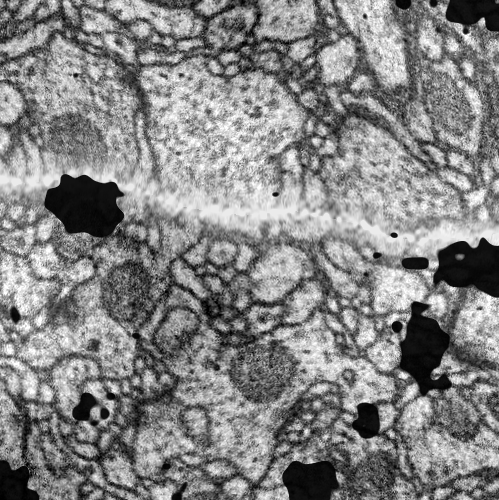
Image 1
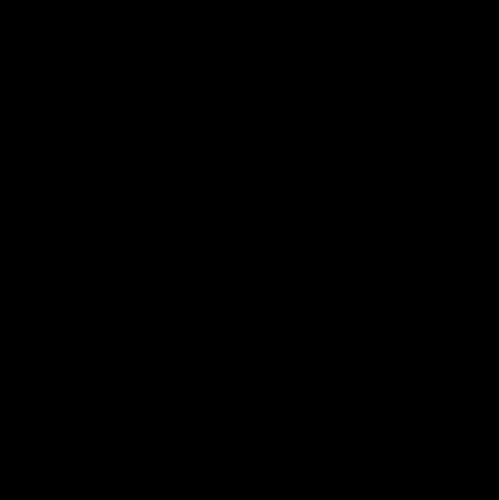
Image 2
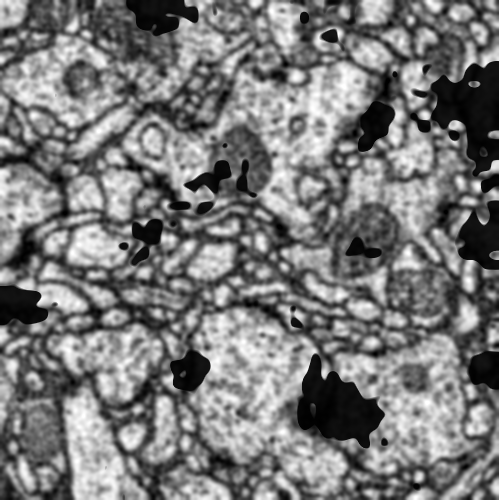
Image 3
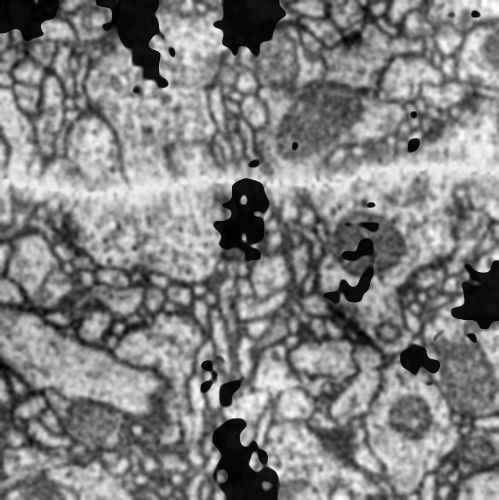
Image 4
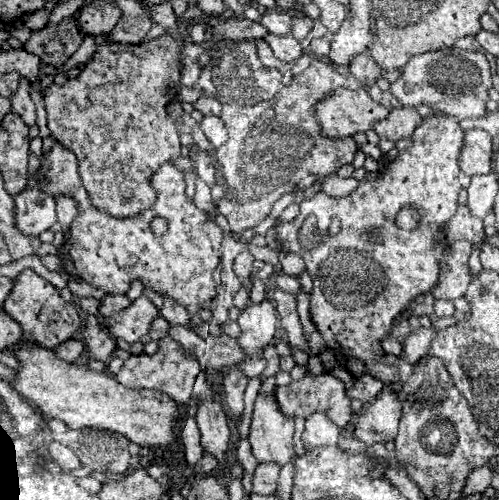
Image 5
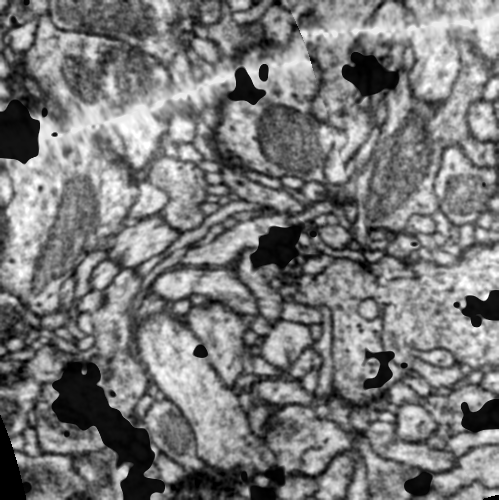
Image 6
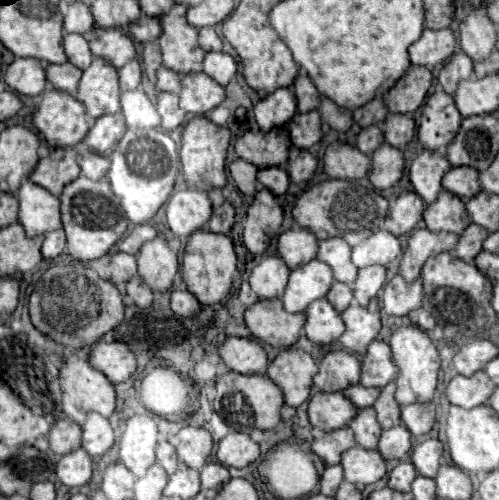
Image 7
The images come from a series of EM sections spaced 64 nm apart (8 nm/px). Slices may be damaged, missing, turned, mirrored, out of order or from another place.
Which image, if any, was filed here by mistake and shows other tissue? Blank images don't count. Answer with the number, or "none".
7

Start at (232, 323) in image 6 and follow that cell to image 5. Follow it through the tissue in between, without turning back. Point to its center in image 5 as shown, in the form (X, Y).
(170, 371)

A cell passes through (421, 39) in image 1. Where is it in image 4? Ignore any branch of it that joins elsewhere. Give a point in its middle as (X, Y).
(48, 419)

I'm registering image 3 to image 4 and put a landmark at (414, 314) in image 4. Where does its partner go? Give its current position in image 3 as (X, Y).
(173, 114)

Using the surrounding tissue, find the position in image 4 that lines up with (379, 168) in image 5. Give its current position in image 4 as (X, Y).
(424, 137)

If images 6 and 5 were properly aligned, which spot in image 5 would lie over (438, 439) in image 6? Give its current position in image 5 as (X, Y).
(16, 193)

